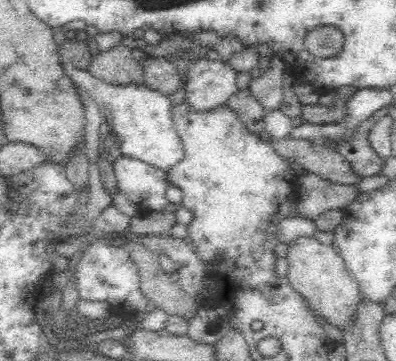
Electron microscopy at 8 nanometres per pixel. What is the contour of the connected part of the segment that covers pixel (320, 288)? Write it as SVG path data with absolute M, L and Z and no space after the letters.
M299 235L287 244L289 247L284 257L287 265L285 280L304 298L309 308L342 330L351 320L351 314L361 296L357 282L351 278L343 258L332 246L325 246L312 235Z

